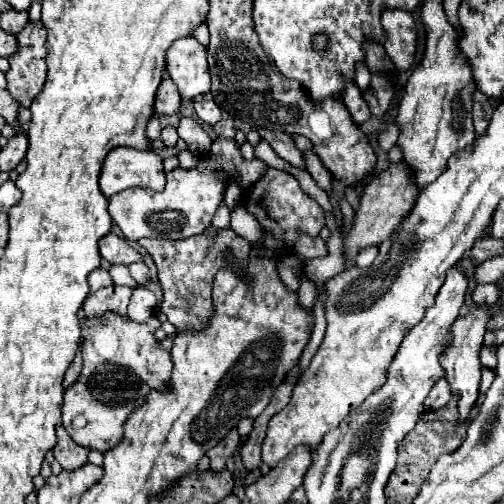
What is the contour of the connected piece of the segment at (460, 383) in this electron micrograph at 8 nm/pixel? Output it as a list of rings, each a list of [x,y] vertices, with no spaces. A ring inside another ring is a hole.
[[[470,310],[468,316],[460,316],[456,320],[456,326],[452,326],[452,344],[448,346],[448,352],[444,352],[444,356],[440,358],[440,364],[442,368],[446,370],[446,380],[450,382],[450,388],[452,388],[452,394],[460,394],[460,400],[458,400],[458,408],[460,408],[460,422],[464,422],[478,398],[478,386],[480,386],[480,370],[482,370],[482,364],[480,364],[480,346],[482,346],[482,340],[484,340],[484,332],[486,332],[486,322],[490,318],[490,312],[488,310]]]

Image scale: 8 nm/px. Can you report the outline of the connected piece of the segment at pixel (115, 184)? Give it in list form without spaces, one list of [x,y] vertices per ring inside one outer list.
[[[114,148],[106,156],[100,172],[100,188],[108,198],[130,186],[162,190],[164,184],[162,158],[154,150]]]

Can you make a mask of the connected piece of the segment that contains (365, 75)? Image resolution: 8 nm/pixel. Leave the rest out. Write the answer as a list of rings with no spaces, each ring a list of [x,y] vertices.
[[[358,62],[354,70],[356,70],[356,86],[358,86],[360,90],[368,88],[368,80],[370,80],[370,70],[366,68],[366,64],[364,64],[364,62],[362,62],[362,64]]]

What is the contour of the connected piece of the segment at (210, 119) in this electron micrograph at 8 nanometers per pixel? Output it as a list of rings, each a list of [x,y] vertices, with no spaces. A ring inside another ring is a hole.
[[[196,98],[194,108],[198,108],[198,118],[206,124],[216,124],[220,120],[220,108],[214,104],[214,100]]]

